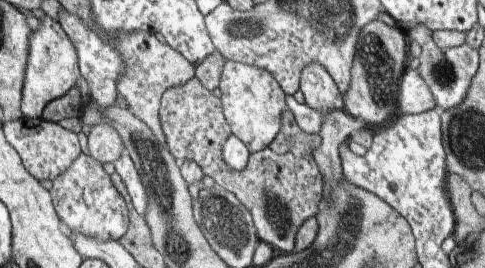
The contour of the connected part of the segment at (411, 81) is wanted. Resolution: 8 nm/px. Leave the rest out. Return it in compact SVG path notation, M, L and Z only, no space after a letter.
M406 68L400 80L399 113L416 115L437 108L434 94L417 69Z

